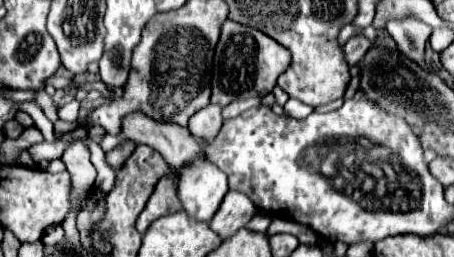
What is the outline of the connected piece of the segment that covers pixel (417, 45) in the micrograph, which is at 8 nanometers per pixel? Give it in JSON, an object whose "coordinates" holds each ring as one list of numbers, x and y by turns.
{"coordinates":[[405,18,405,20,397,20,397,22,389,22,387,32,397,42,401,54,409,56,411,60,415,60,417,64,423,66,423,52,425,52,425,44,431,36,431,26,425,26,423,22,419,22,415,18]]}

